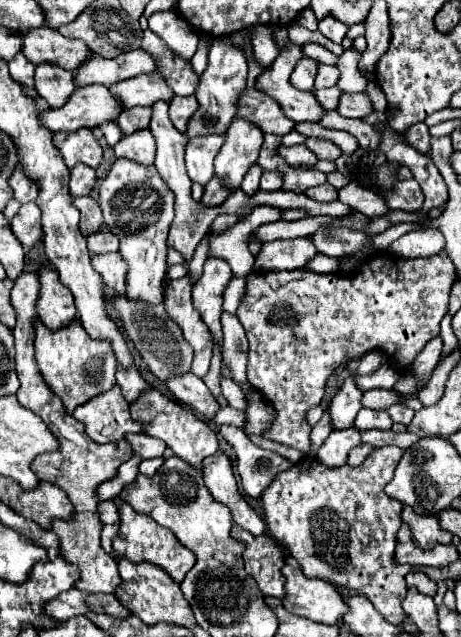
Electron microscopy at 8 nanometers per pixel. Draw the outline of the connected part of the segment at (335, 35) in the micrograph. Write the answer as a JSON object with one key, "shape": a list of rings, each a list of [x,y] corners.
{"shape":[[[327,16],[327,18],[319,20],[319,32],[321,32],[325,38],[329,38],[331,42],[337,42],[337,44],[339,44],[339,42],[345,38],[347,28],[345,28],[337,18]]]}

